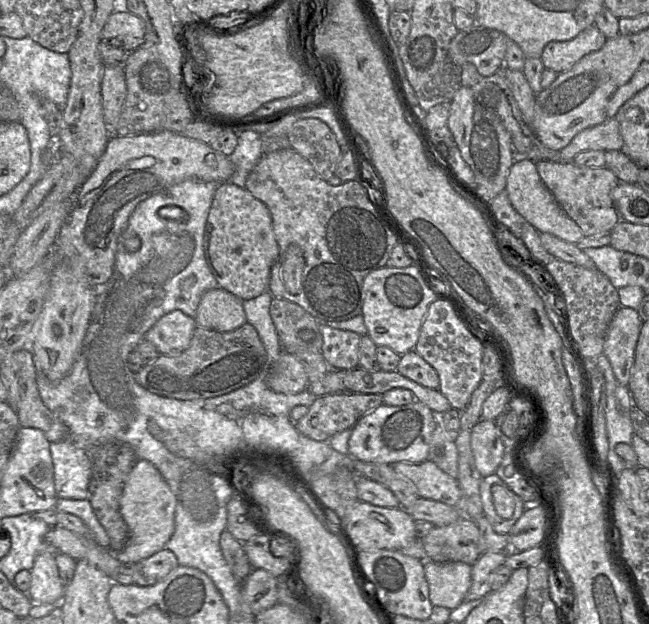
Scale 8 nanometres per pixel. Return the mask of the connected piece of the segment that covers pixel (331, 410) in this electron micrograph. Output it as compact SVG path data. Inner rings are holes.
M335 393L317 397L295 428L316 441L328 441L332 436L353 426L364 415L383 404L381 394Z

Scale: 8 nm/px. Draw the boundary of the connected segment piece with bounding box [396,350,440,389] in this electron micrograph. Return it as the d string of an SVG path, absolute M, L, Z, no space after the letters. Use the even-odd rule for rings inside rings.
M416 350L401 355L396 371L424 387L439 389L440 380L437 372Z

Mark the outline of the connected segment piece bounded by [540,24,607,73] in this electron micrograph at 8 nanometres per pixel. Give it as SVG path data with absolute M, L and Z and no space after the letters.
M593 24L571 40L549 42L544 47L540 59L546 69L562 73L571 69L587 54L601 49L606 39Z

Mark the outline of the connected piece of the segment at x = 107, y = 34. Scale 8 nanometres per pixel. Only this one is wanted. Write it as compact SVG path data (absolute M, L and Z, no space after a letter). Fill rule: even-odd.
M118 7L108 18L101 31L101 40L117 39L122 43L122 48L133 52L145 41L145 23L138 16L129 12L125 7Z

